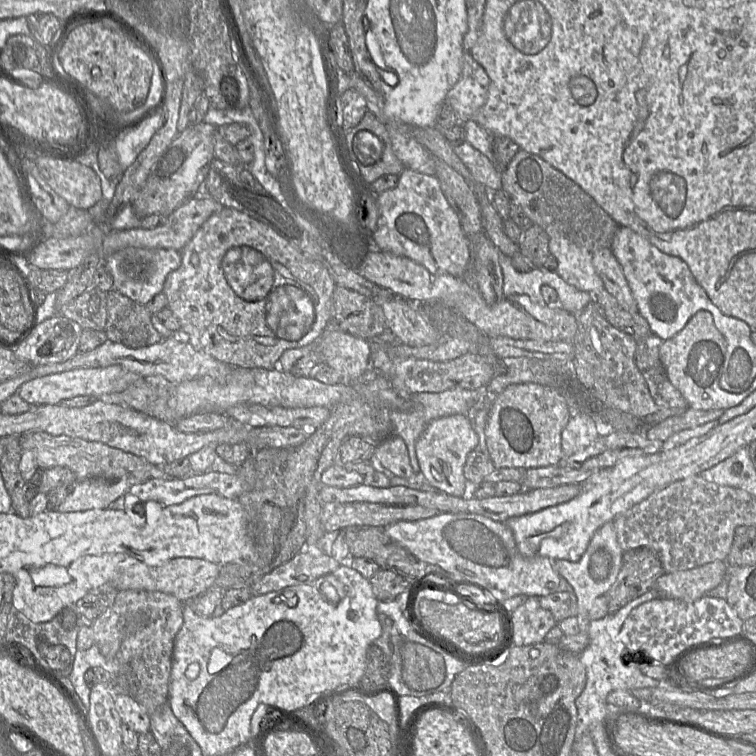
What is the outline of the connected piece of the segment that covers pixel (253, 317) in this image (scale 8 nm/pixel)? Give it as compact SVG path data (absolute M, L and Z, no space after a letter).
M222 207L212 214L181 250L181 256L180 266L168 274L162 290L168 301L167 308L172 311L180 323L180 333L173 335L185 337L194 349L221 362L249 369L276 368L281 355L286 350L309 345L320 338L333 317L333 293L337 285L328 269L322 263L304 255L269 226L234 208Z

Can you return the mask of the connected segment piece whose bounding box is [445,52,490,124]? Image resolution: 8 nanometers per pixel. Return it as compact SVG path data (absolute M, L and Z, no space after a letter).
M464 52L461 77L445 98L445 102L455 110L460 124L474 119L474 115L485 104L489 84L485 69L473 59L470 52Z

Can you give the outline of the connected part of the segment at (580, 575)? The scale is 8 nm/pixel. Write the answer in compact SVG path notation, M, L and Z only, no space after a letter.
M610 521L601 526L594 533L580 560L576 562L564 559L552 560L557 573L562 578L566 579L572 586L574 594L577 597L578 605L578 613L576 617L578 619L579 632L575 635L564 634L558 642L557 646L559 648L580 655L589 645L589 611L594 600L597 597L604 595L616 581L622 567L623 554L624 550L618 542L614 521Z

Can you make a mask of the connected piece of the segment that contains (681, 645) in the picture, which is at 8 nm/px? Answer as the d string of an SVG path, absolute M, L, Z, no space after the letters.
M703 596L693 602L672 598L655 598L634 608L625 619L619 638L631 654L630 661L635 658L650 658L654 662L674 668L680 659L692 648L726 638L744 631L744 621L729 606L725 599Z

